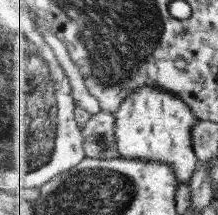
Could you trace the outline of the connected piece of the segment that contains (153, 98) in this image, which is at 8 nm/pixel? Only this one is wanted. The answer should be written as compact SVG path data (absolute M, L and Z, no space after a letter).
M139 86L116 114L117 143L123 158L161 160L175 168L180 184L191 182L200 164L193 145L193 127L200 119L179 94L165 88Z

